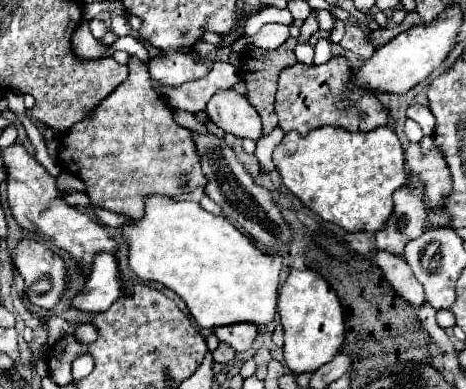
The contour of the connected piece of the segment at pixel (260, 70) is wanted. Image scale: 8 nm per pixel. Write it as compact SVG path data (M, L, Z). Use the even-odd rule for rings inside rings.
M309 16L309 20L305 20L305 24L301 26L301 36L299 38L289 38L285 44L281 44L279 48L275 50L265 50L265 48L253 48L253 50L247 50L241 54L241 80L245 82L245 88L247 88L247 100L255 106L255 110L259 112L261 120L263 120L263 136L267 136L273 128L277 128L277 114L273 110L273 102L275 102L275 92L277 92L277 76L283 68L287 66L293 66L297 62L295 54L293 54L293 48L295 44L301 40L301 42L307 42L311 38L311 34L315 34L319 30L319 24L317 24L317 18L315 16Z

